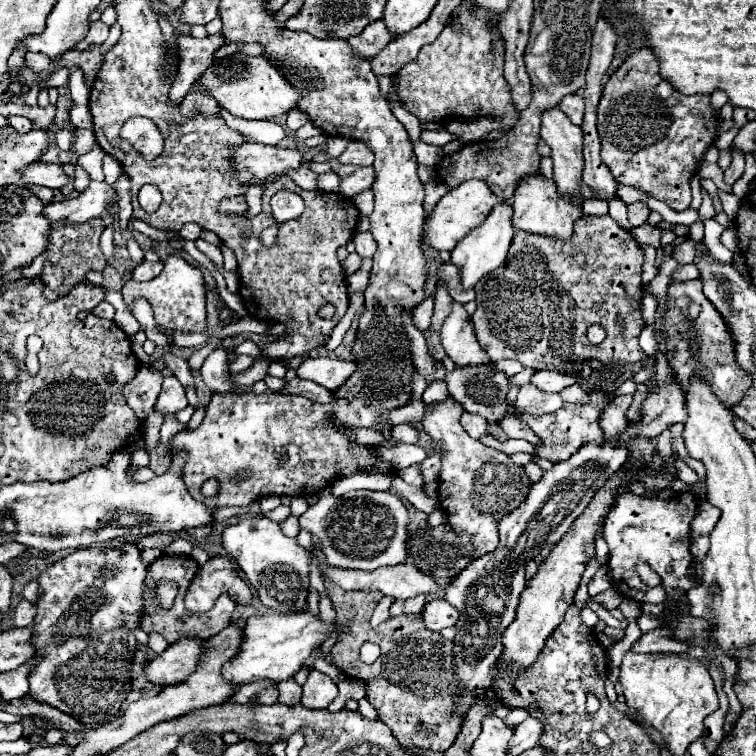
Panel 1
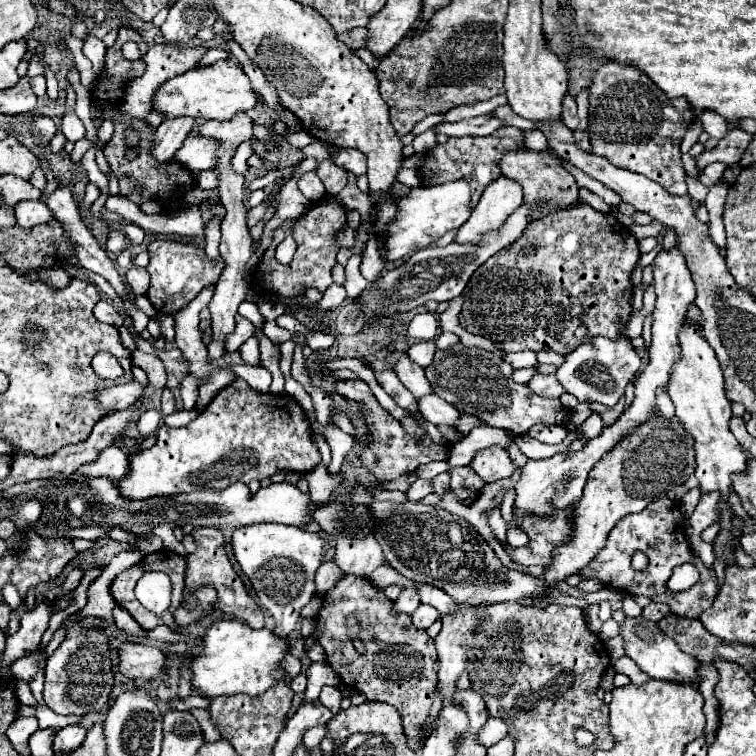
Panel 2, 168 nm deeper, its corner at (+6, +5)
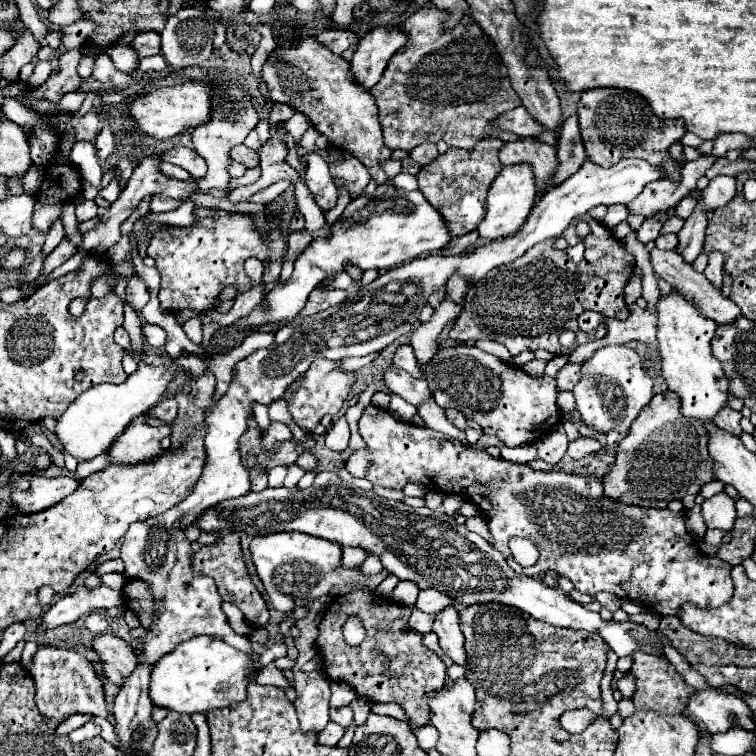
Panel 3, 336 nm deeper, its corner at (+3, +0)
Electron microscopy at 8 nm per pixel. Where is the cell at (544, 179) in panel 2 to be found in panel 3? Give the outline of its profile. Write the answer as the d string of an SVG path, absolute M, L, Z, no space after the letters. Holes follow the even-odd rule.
M519 138L515 142L507 142L499 150L499 160L503 166L511 164L529 164L535 172L537 188L553 176L557 170L557 152L555 146L543 144L535 138Z

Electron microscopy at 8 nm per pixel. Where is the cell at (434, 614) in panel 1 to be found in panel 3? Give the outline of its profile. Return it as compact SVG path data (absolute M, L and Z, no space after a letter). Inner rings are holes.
M413 608L411 618L409 618L409 626L411 626L413 630L417 630L417 632L425 634L425 632L431 632L433 620L435 620L435 616L433 616L433 614L425 614L425 612L421 612L421 610Z

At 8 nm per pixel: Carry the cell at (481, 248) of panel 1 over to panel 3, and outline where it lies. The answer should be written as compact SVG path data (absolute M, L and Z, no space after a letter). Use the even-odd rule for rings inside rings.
M529 164L505 166L491 182L491 188L487 194L487 214L479 224L479 236L495 240L521 228L521 224L525 222L525 216L529 216L529 208L533 208L535 198L537 198L535 176L533 176L533 170L529 170Z

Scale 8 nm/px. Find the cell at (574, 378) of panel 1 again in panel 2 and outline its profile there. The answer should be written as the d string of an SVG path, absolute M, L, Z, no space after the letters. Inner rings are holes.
M594 337L590 343L582 343L574 353L566 355L564 365L556 371L558 383L562 383L564 391L578 397L578 401L598 401L602 405L616 405L618 397L624 393L626 383L634 381L634 375L640 369L640 357L632 347L630 339L606 339Z

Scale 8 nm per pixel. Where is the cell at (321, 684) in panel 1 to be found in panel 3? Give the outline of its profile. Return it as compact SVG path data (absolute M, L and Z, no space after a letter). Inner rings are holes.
M349 706L343 708L331 708L331 720L337 722L343 728L349 728L353 724L353 710Z

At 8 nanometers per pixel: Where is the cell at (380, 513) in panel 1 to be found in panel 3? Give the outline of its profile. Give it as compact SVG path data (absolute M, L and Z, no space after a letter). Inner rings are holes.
M367 556L367 560L361 564L361 570L363 570L365 574L373 576L373 574L379 574L379 572L383 570L383 566L381 566L381 562L379 562L377 556Z

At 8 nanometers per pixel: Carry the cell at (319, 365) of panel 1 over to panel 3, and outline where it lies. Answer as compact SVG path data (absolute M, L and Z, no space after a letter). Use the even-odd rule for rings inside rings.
M369 404L359 420L359 432L367 446L351 454L345 468L357 476L367 478L373 484L387 486L393 490L403 490L405 484L421 484L427 490L443 492L443 494L461 494L471 504L475 504L487 518L491 518L491 534L495 538L495 550L499 550L507 564L521 572L523 576L537 578L541 572L553 570L561 576L569 578L573 586L589 596L597 592L611 592L619 598L635 600L645 608L655 610L661 616L675 616L683 602L693 602L699 608L715 608L731 600L733 596L733 580L731 580L731 564L719 558L705 556L697 550L697 544L685 528L685 506L683 502L671 502L667 508L641 508L627 506L607 496L599 496L601 478L595 474L579 476L567 474L563 470L531 470L525 464L513 464L501 458L487 454L485 450L467 448L459 440L443 438L439 432L429 428L419 428L415 424L403 422L395 418L391 412ZM511 536L521 536L531 540L539 550L539 560L531 568L521 568L507 546Z

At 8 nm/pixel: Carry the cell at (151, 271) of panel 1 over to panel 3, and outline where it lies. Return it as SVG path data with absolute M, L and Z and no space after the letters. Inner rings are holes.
M135 276L135 278L129 280L125 302L127 302L135 312L141 312L141 308L149 302L149 290L147 290L147 284L143 282L143 278Z

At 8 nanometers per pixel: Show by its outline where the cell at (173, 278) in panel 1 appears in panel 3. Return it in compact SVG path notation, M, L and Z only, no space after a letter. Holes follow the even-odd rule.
M215 212L209 218L197 218L191 226L167 226L153 232L147 256L155 260L155 268L161 274L159 302L165 312L179 312L185 308L207 312L213 308L215 298L227 286L235 286L237 292L251 290L253 282L245 274L245 260L257 258L267 268L263 270L263 284L271 284L281 274L281 264L285 256L287 242L283 238L279 222L273 218L267 222L265 230L255 228L251 214L235 212Z

